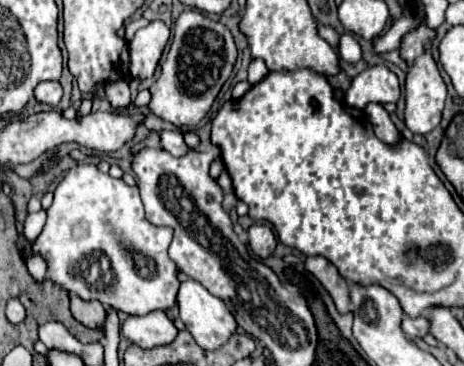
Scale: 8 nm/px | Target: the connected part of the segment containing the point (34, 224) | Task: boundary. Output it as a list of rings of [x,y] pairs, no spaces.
[[[41,209],[37,213],[29,213],[29,217],[25,221],[25,227],[23,227],[23,235],[25,235],[27,241],[33,241],[41,233],[41,229],[45,225],[45,217],[47,217],[45,209]]]

